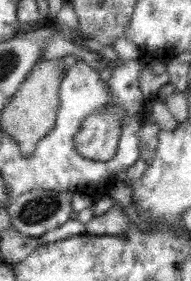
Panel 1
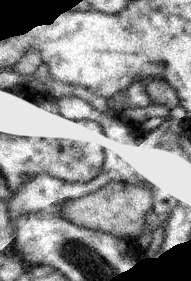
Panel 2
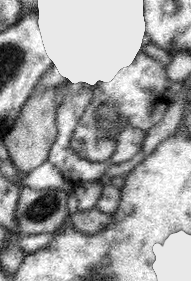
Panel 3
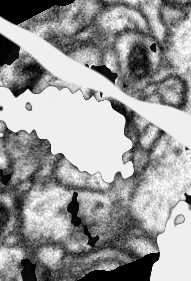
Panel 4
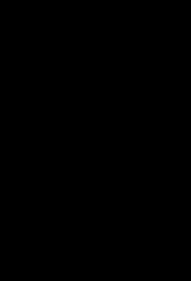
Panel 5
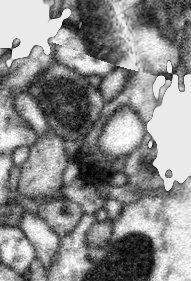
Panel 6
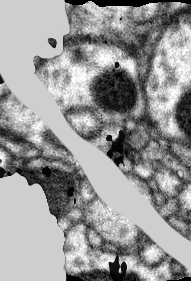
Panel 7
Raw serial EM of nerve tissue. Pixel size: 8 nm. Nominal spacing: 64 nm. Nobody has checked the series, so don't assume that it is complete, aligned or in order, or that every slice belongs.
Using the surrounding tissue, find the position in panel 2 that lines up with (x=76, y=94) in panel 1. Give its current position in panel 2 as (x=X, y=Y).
(x=49, y=194)

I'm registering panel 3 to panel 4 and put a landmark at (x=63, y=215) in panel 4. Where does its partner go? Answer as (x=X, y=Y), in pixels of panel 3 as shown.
(x=147, y=88)

